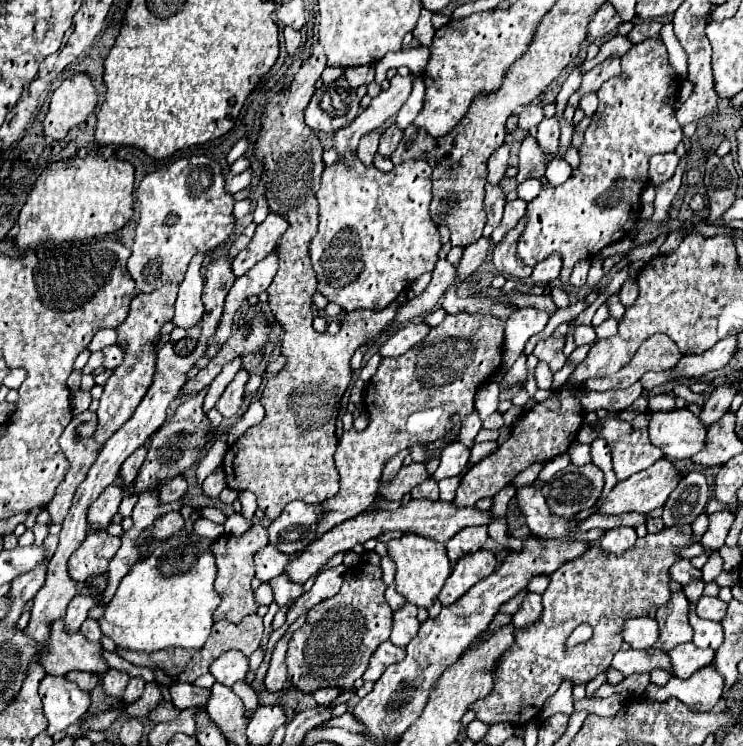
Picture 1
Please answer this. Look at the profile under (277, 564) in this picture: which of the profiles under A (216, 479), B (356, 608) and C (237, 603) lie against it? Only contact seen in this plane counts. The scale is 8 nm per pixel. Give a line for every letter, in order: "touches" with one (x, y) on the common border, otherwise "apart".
A: apart
B: apart
C: touches (253, 559)

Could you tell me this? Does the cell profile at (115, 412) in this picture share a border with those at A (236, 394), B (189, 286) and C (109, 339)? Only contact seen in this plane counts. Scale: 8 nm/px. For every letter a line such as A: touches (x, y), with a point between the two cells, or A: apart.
A: apart
B: touches (175, 302)
C: touches (116, 336)

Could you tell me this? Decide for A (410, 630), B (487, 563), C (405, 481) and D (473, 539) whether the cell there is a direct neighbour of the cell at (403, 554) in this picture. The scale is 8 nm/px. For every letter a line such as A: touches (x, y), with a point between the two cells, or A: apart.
A: touches (413, 604)
B: touches (444, 583)
C: apart
D: touches (447, 556)

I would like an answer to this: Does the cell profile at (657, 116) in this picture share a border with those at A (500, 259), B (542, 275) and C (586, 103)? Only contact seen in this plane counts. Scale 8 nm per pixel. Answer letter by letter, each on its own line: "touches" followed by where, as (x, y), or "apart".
A: touches (516, 245)
B: touches (548, 256)
C: touches (598, 104)

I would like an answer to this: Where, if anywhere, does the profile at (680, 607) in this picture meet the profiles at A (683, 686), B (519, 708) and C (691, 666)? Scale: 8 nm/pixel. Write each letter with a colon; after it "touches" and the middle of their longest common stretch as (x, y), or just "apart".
A: apart
B: touches (667, 602)
C: touches (679, 644)

